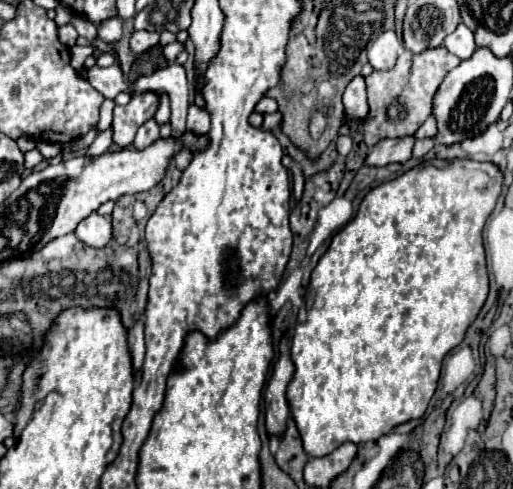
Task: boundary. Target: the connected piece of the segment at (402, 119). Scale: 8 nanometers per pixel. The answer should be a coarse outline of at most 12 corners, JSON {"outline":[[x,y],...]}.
{"outline":[[406,50],[366,76],[368,148],[414,136],[460,58]]}

